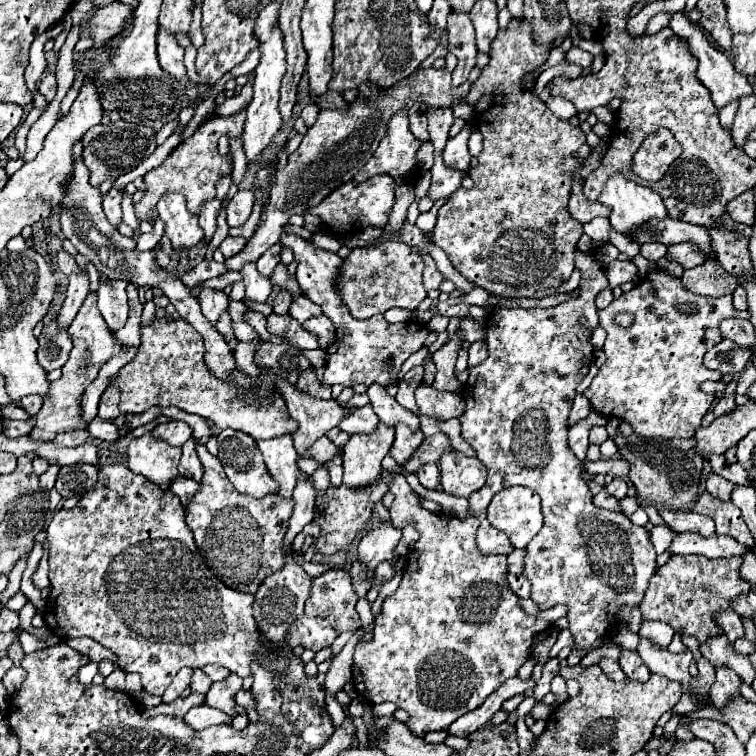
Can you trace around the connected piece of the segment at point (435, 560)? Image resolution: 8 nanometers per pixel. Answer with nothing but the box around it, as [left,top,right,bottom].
[352,474,568,736]

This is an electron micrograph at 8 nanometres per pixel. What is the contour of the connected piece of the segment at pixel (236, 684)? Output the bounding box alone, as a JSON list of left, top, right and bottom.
[206,674,242,716]

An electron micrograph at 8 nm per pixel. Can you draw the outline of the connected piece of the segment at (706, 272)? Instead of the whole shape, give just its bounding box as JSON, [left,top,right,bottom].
[682,258,738,296]

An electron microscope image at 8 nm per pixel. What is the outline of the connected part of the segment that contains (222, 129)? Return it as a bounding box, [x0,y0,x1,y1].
[134,112,244,220]

